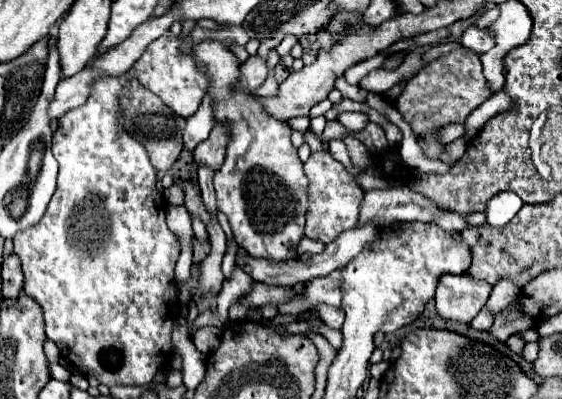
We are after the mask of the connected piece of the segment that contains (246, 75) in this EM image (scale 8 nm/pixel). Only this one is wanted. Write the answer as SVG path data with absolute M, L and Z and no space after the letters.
M258 55L250 56L241 65L241 75L239 75L239 85L245 87L247 91L255 91L267 77L267 63Z

